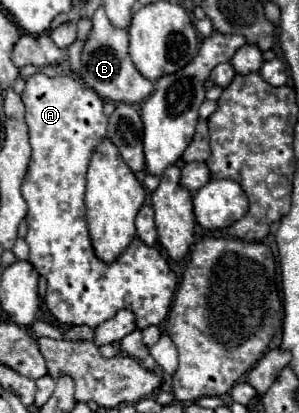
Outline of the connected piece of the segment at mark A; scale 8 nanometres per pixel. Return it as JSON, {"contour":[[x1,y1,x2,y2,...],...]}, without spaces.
{"contour":[[35,74,27,78,27,86,21,98,25,104,25,120,29,126,29,138,33,148,29,172,21,186,21,194,29,206,29,212,25,216,29,224,25,242,29,244,29,262,47,280,45,304,49,312,65,326,95,328,101,322,113,318,119,310,131,310,135,314,135,324,139,330,145,330,147,326,159,326,169,314,169,306,177,288,177,276,171,270,169,260,159,248,147,246,145,242,141,242,141,238,135,236,129,250,119,254,113,262,103,262,95,254,85,220,85,174,89,158,93,148,107,134,107,116,103,114,103,100,95,90,83,86,81,78,49,78,45,74]]}

